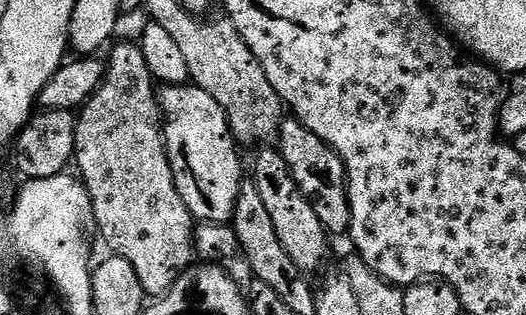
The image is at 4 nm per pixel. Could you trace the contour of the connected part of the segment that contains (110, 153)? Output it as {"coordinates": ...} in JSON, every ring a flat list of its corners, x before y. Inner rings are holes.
{"coordinates":[[122,40,108,57,105,74,95,92,77,111,74,162,77,173,90,193,94,205,96,234,106,241,111,255,128,260,140,276,140,284,147,296,161,296,170,289,183,270,190,269,195,261,192,235,196,219,180,200,176,180,172,176,166,155,166,140,162,136,162,116,156,97,156,81,148,70,144,53,138,44]]}

